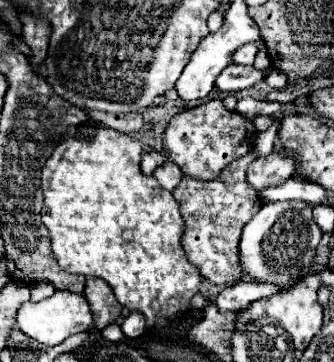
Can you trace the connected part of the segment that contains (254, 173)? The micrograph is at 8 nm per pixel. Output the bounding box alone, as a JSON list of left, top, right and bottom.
[246,153,294,193]

